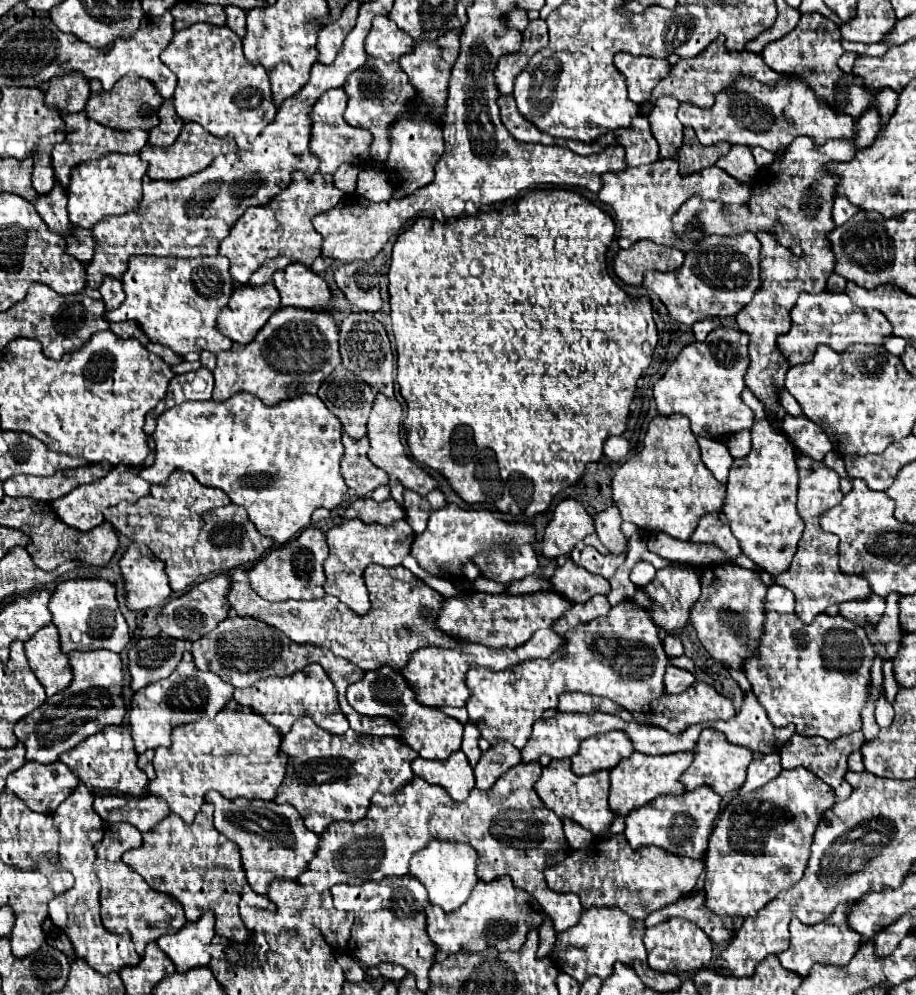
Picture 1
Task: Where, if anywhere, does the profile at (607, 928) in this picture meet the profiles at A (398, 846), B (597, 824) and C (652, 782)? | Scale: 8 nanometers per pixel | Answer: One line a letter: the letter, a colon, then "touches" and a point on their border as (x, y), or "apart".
A: touches (574, 924)
B: apart
C: apart

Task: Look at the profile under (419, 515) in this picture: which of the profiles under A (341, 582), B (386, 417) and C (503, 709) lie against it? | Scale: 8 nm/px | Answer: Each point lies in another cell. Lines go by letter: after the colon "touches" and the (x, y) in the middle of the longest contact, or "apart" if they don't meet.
A: touches (410, 526)
B: touches (415, 492)
C: apart

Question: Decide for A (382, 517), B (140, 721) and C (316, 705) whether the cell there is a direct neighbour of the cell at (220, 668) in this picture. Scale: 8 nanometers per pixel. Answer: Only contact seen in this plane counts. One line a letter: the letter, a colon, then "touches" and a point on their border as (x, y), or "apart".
A: apart
B: touches (214, 673)
C: touches (285, 675)

